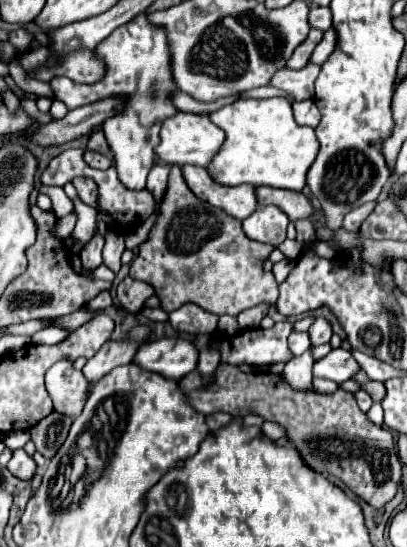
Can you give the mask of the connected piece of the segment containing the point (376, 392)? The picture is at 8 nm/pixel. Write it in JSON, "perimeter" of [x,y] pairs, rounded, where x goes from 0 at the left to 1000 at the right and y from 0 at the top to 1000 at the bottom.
{"perimeter":[[[894,680],[875,684],[875,691],[870,691],[870,695],[889,698],[894,713],[899,713],[899,717],[914,724],[914,731],[919,731],[919,735],[939,735],[939,731],[943,731],[943,724],[948,724],[948,709],[943,709],[943,702],[939,702],[939,698],[904,695],[904,687],[899,687]]]}

